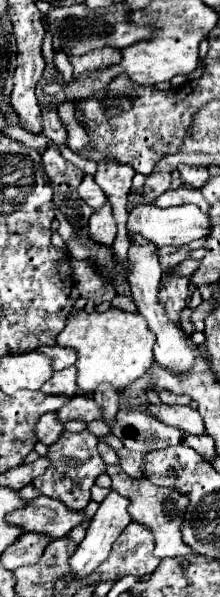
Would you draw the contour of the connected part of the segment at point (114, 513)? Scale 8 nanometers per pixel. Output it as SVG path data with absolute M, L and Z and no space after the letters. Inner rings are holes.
M112 489L100 503L90 527L86 529L84 541L72 555L70 569L76 573L76 577L82 579L84 575L92 573L108 557L112 543L130 521L128 499Z

